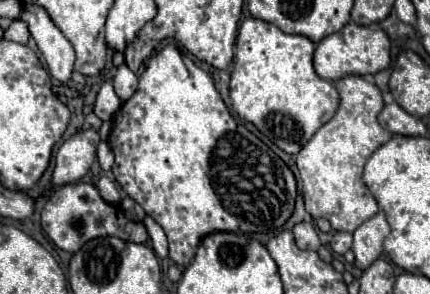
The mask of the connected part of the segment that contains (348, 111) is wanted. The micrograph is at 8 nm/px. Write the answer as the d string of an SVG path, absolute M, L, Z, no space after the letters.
M345 76L335 82L335 88L340 96L335 116L301 148L295 164L303 182L305 210L315 220L327 218L333 230L353 232L379 210L369 188L363 184L363 166L379 146L391 140L391 132L382 128L377 120L385 104L375 84L367 82L363 76Z

